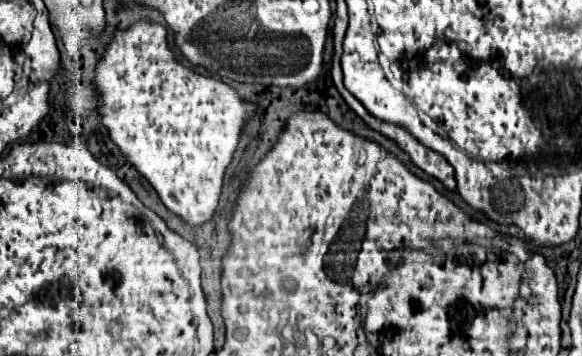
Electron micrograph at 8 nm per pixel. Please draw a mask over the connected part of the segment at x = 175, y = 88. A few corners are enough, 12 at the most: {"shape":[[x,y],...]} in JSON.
{"shape":[[167,28],[114,34],[104,136],[190,226],[218,208],[246,116]]}

